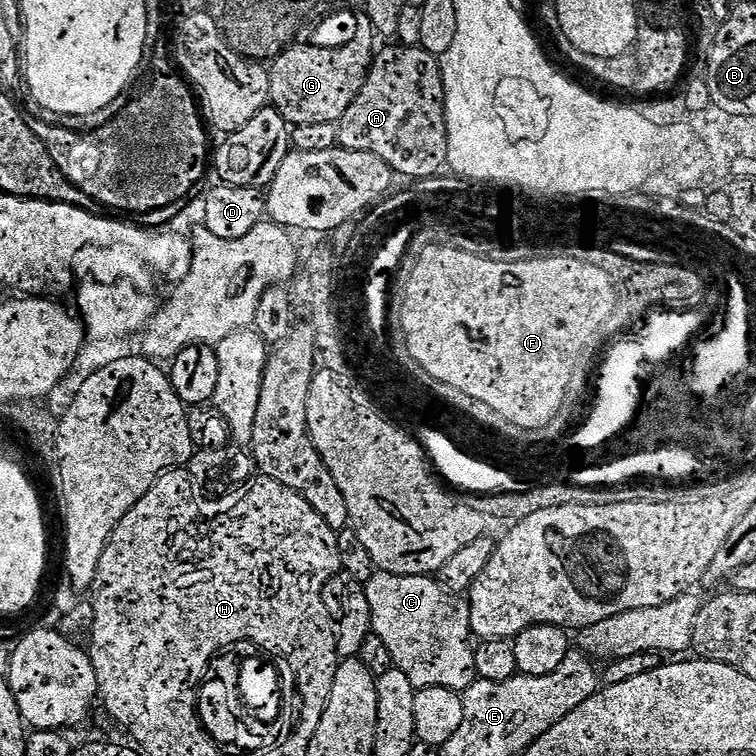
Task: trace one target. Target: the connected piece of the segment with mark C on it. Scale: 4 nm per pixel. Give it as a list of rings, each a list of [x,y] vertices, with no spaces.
[[[379,570],[364,584],[364,593],[370,602],[372,632],[389,647],[395,667],[410,678],[416,689],[448,688],[452,692],[463,693],[477,680],[472,619],[468,601],[463,595],[449,592],[439,579],[432,576],[399,576]]]

